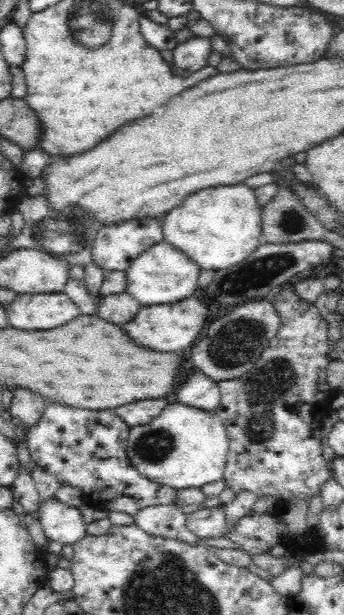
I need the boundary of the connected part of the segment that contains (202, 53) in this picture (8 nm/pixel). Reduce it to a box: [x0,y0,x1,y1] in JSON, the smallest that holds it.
[171,37,212,73]

